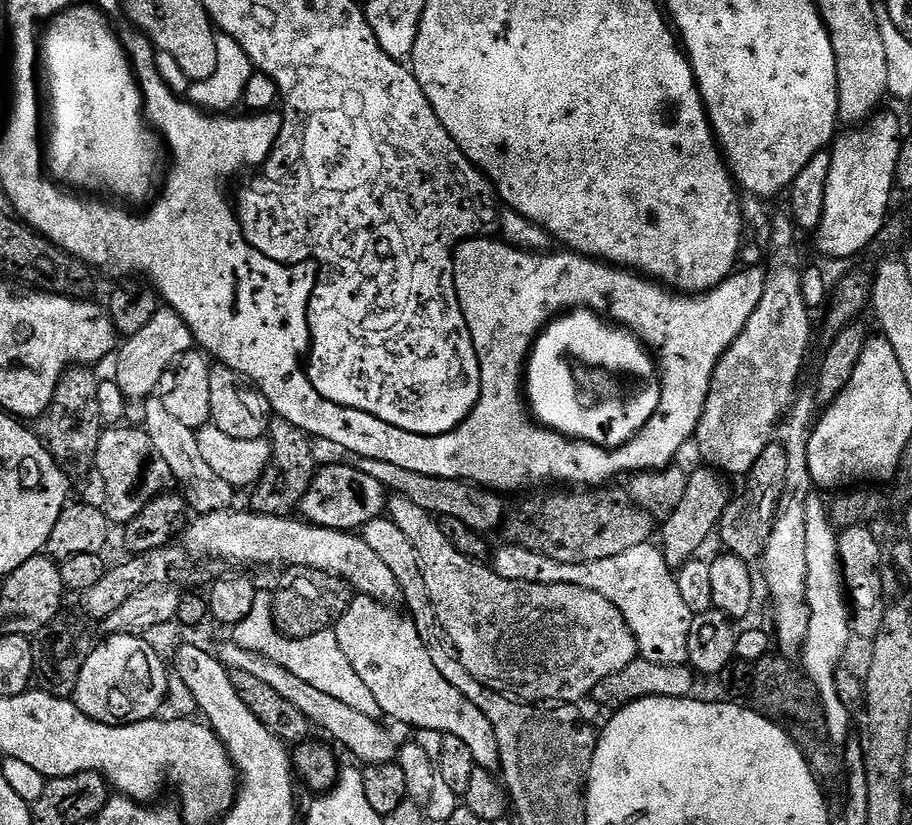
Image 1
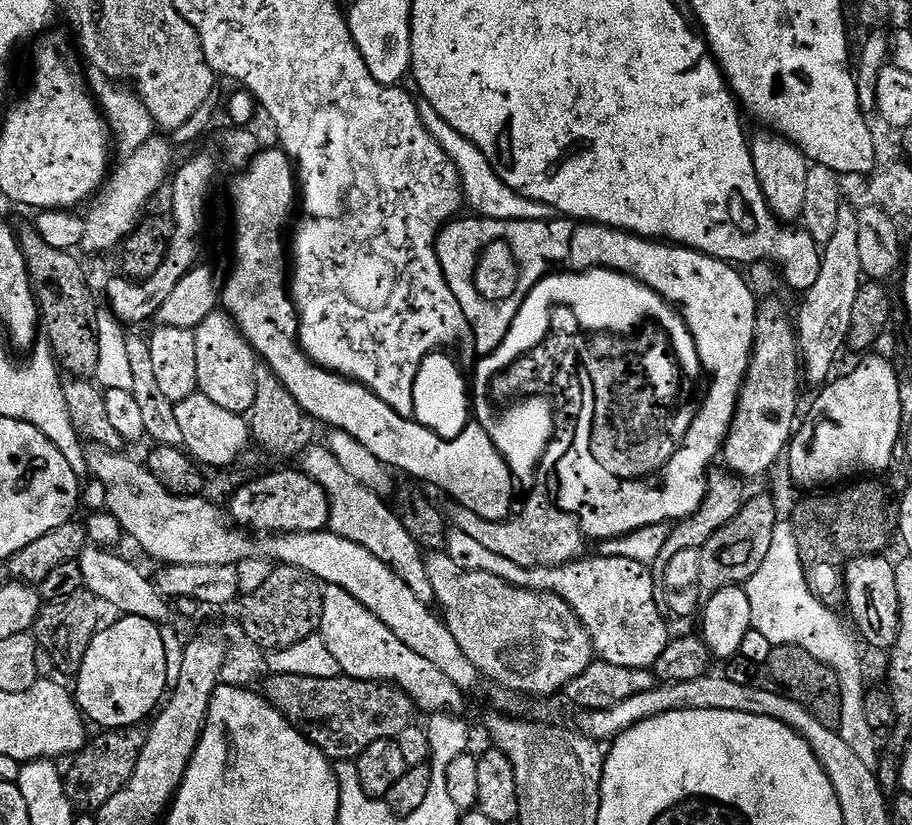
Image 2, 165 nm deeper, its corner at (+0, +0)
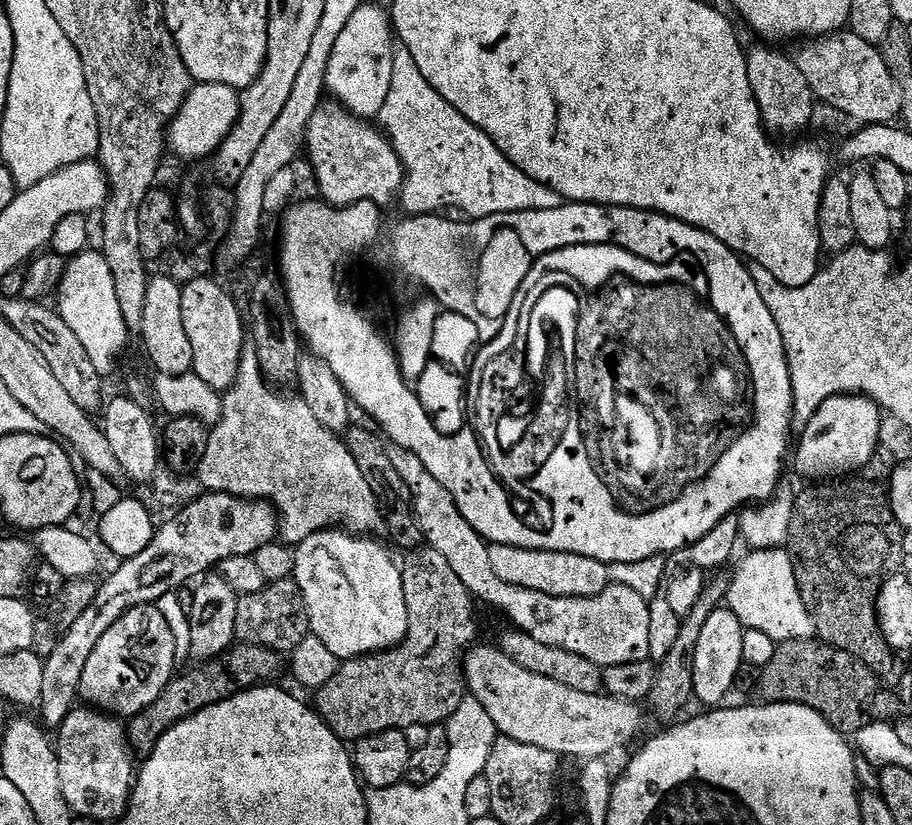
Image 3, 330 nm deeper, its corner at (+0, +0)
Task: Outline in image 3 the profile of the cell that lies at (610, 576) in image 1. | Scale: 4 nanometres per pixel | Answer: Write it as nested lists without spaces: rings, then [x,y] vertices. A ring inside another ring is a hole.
[[[395,446],[388,448],[390,466],[398,470],[402,482],[406,482],[408,496],[412,506],[412,512],[416,515],[418,526],[424,535],[424,544],[427,547],[438,550],[442,558],[446,558],[446,563],[458,574],[462,581],[462,586],[466,586],[468,593],[473,596],[481,605],[489,604],[492,608],[497,608],[506,619],[509,620],[513,629],[530,634],[530,638],[535,638],[537,642],[546,642],[546,646],[558,646],[570,650],[570,654],[582,654],[582,658],[590,658],[600,668],[610,666],[622,666],[626,662],[638,662],[647,660],[650,657],[650,630],[652,629],[652,609],[650,602],[642,598],[635,590],[630,590],[630,586],[609,583],[602,594],[594,594],[594,598],[558,598],[550,594],[542,594],[538,590],[526,590],[526,586],[510,586],[510,582],[502,582],[494,570],[490,570],[490,550],[488,544],[462,518],[450,490],[422,466],[422,458],[405,448]]]

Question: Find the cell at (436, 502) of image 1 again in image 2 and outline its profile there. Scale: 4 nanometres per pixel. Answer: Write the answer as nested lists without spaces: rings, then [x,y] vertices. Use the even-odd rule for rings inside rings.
[[[544,492],[530,493],[524,509],[506,520],[487,520],[455,502],[447,506],[446,516],[455,531],[475,538],[480,545],[486,546],[486,550],[509,562],[518,562],[518,566],[523,568],[557,568],[571,560],[581,559],[583,552],[580,551],[584,548],[586,537],[579,519],[573,513],[564,511],[553,497],[551,500]]]

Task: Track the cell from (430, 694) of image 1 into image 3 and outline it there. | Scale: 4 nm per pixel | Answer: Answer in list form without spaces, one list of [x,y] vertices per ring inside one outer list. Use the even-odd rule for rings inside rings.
[[[325,530],[310,534],[301,544],[295,545],[296,570],[294,579],[306,602],[306,614],[311,635],[317,636],[342,662],[371,652],[385,652],[401,644],[408,633],[406,594],[402,586],[402,568],[379,544],[379,539],[348,530]]]

